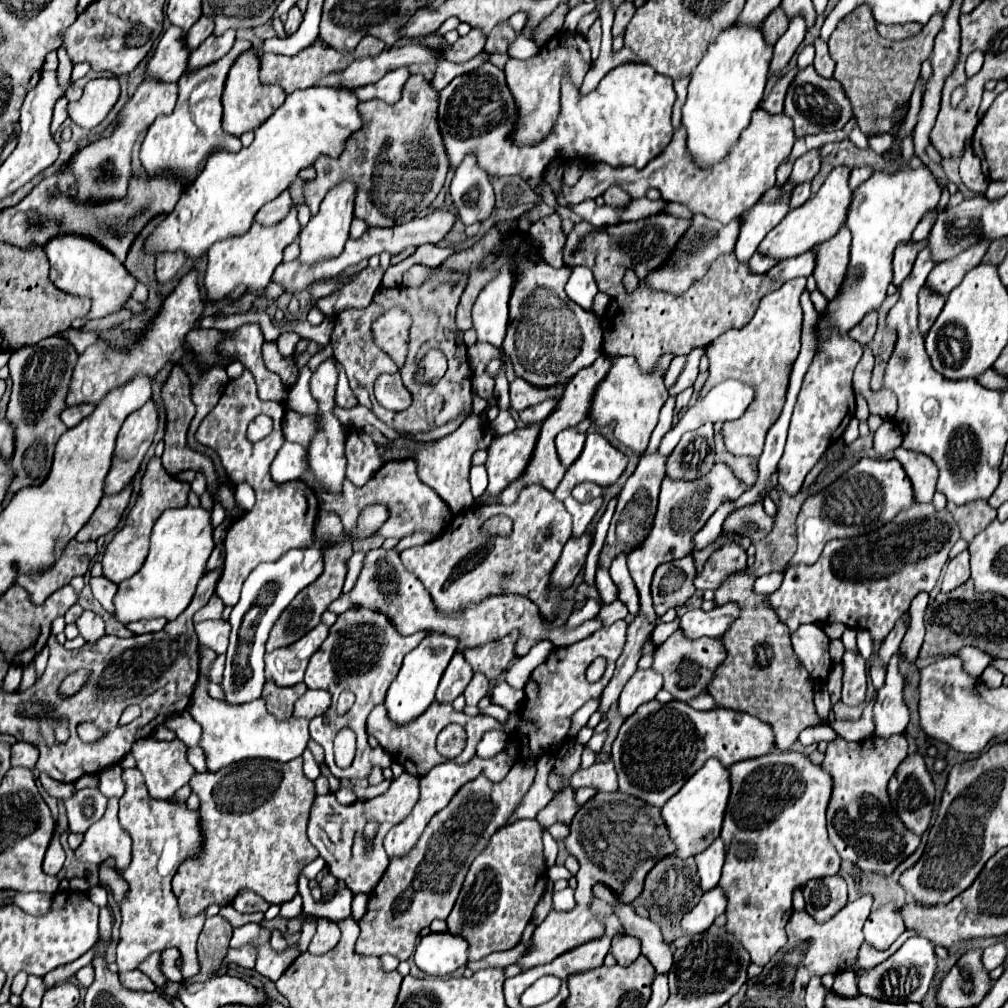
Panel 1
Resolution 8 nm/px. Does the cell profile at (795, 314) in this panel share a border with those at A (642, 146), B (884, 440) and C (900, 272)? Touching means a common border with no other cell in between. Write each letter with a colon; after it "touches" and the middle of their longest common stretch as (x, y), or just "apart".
A: apart
B: apart
C: apart

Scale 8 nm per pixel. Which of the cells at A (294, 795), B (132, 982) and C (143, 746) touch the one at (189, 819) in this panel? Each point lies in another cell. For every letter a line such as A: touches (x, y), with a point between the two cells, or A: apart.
A: touches (178, 903)
B: touches (128, 971)
C: touches (147, 790)

